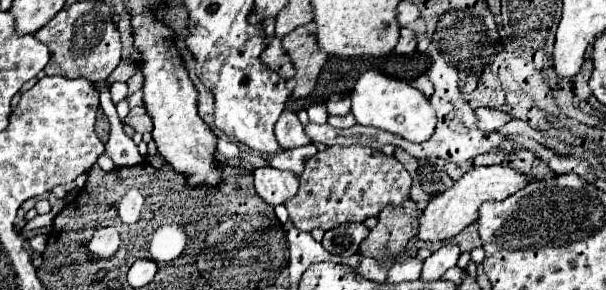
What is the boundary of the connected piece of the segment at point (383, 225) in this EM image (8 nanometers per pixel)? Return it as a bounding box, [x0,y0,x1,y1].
[359,198,421,268]

